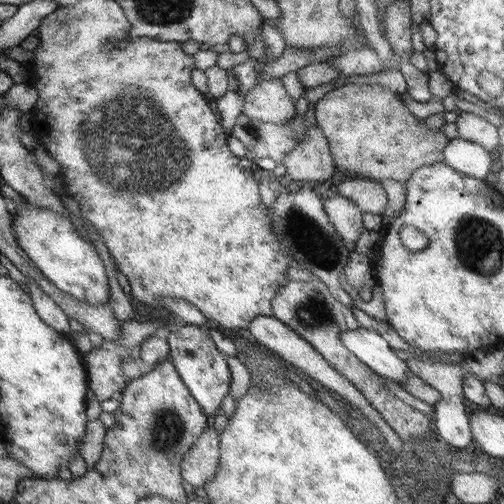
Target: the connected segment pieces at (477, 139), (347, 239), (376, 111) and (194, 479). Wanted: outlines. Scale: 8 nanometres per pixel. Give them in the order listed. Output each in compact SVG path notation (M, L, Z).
M460 111L454 123L458 127L458 139L481 144L489 151L498 146L499 135L496 126L483 117Z
M340 194L324 201L323 205L337 234L345 243L354 244L365 231L360 207Z
M342 85L326 93L314 105L314 110L317 126L328 139L336 168L348 170L359 178L378 182L389 178L405 184L420 167L443 162L443 150L450 142L442 130L434 132L426 127L425 121L418 121L404 106L400 94L392 93L381 85Z
M207 427L182 458L180 464L182 479L195 488L206 486L206 483L216 475L221 455L219 436L214 427L210 429Z

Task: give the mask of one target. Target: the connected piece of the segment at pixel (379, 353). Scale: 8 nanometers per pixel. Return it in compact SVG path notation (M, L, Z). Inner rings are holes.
M358 328L354 331L340 332L340 340L346 350L352 352L360 362L364 362L385 380L391 380L400 385L412 374L407 362L400 360L396 352L390 348L378 330Z

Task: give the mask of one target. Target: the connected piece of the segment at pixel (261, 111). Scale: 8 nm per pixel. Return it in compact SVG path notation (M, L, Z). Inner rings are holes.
M258 77L256 82L245 97L242 115L276 126L299 117L295 101L289 97L281 79L259 80Z

